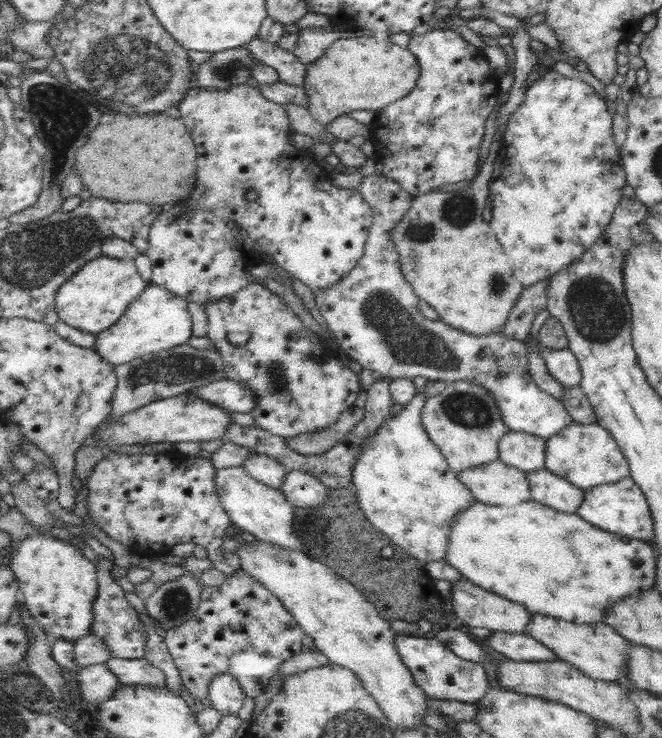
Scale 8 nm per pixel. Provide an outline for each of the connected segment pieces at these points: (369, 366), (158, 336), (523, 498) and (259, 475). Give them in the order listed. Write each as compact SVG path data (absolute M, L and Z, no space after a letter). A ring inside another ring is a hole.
M367 175L358 192L362 192L374 212L374 223L371 227L366 252L354 270L331 287L314 292L314 301L320 314L325 318L328 329L336 337L336 344L343 349L350 360L361 364L363 369L379 373L385 380L422 376L428 381L447 381L455 384L458 381L475 381L480 376L499 375L521 370L530 374L530 350L527 343L512 339L505 333L472 335L463 332L441 320L423 316L419 303L421 299L403 273L401 253L393 239L393 230L405 218L414 203L414 195L387 175Z
M150 282L147 290L130 304L117 324L97 334L96 352L115 367L141 356L187 344L193 336L193 317L189 302L182 296Z
M501 460L459 472L458 477L483 504L511 507L533 500L527 471Z
M259 453L249 456L245 460L243 467L255 479L263 481L264 484L277 489L283 487L283 482L285 482L287 474L290 472L290 469L281 464L277 459Z

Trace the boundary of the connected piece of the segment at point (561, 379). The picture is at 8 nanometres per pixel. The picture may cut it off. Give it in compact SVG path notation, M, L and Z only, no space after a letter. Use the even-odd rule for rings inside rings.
M541 346L549 373L565 388L580 387L583 381L582 365L571 349L551 349Z

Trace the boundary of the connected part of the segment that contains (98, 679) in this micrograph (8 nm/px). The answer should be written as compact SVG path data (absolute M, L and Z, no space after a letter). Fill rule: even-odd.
M107 663L92 664L79 669L75 680L79 684L79 700L95 705L111 700L123 685Z

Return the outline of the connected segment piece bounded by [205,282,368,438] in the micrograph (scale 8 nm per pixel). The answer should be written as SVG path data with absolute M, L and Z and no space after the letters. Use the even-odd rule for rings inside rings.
M255 282L245 286L237 294L227 296L219 302L205 304L205 311L209 317L207 338L211 340L217 352L225 360L225 373L227 380L235 380L250 386L258 395L259 406L249 413L255 419L257 428L267 430L273 435L291 438L306 433L323 431L328 427L340 424L342 414L355 409L355 402L361 394L368 390L359 380L359 376L349 367L334 364L331 360L331 348L320 341L319 335L309 328L305 328L303 320L279 298L270 288L263 286L262 282ZM241 314L245 320L251 320L251 339L245 345L233 345L229 341L227 320Z

